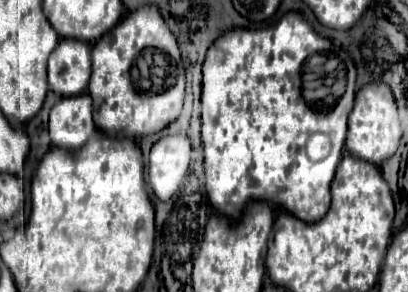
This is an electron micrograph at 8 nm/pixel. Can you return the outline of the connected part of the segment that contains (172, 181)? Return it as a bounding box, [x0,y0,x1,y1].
[148,135,190,201]

